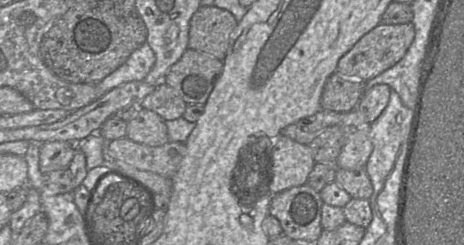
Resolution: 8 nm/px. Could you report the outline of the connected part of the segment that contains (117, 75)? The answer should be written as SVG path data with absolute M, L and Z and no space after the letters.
M145 43L132 53L124 64L96 84L99 96L125 83L143 81L154 64L155 54Z

